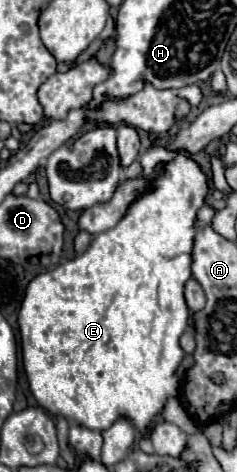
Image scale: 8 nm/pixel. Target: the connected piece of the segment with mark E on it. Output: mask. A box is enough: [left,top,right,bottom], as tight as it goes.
[18,146,209,432]

